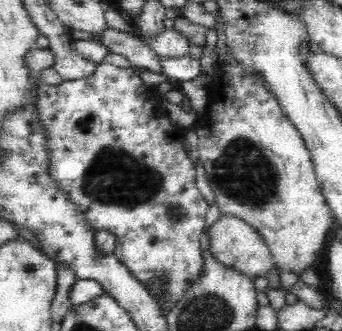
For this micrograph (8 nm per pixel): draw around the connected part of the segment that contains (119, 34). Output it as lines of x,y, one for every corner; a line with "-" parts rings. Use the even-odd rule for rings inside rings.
105,29
100,40
112,53
125,56
132,67
145,68
153,74
162,74
160,56
136,34
117,29

